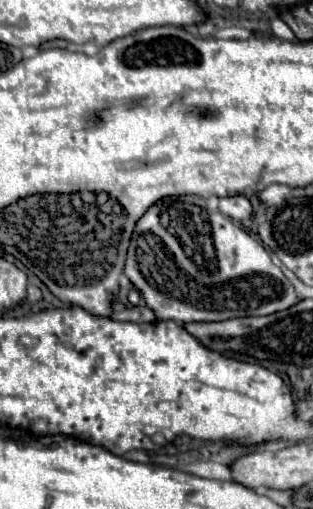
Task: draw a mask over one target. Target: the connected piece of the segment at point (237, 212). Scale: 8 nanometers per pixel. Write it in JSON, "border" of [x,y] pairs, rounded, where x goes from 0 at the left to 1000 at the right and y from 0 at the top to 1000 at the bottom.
{"border":[[[732,385],[732,389],[706,389],[700,393],[700,413],[744,428],[744,432],[783,432],[802,428],[802,397],[783,385]]]}

